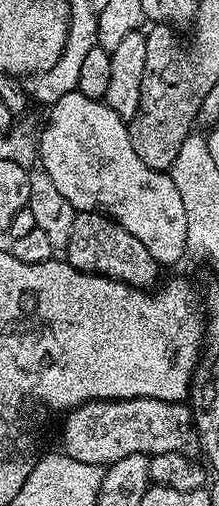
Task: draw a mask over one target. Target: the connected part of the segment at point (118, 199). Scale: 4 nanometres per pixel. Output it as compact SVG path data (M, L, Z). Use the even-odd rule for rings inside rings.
M75 90L58 102L51 104L48 124L44 132L38 135L39 166L54 181L54 186L77 212L98 211L122 225L146 249L150 249L150 257L161 265L176 263L188 251L186 241L186 209L182 209L182 196L174 185L171 174L155 171L148 167L138 153L134 153L134 145L128 136L128 123L118 117L118 113L98 99L91 99Z

